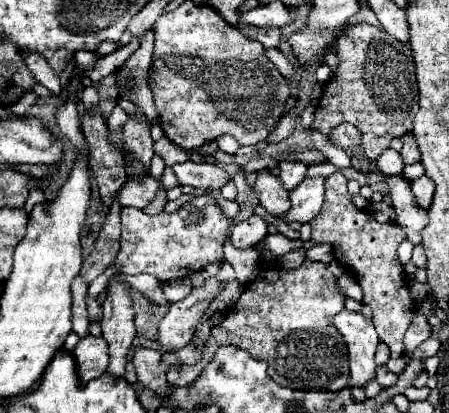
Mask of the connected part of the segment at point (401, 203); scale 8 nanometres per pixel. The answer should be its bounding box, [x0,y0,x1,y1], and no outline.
[372,168,428,244]

